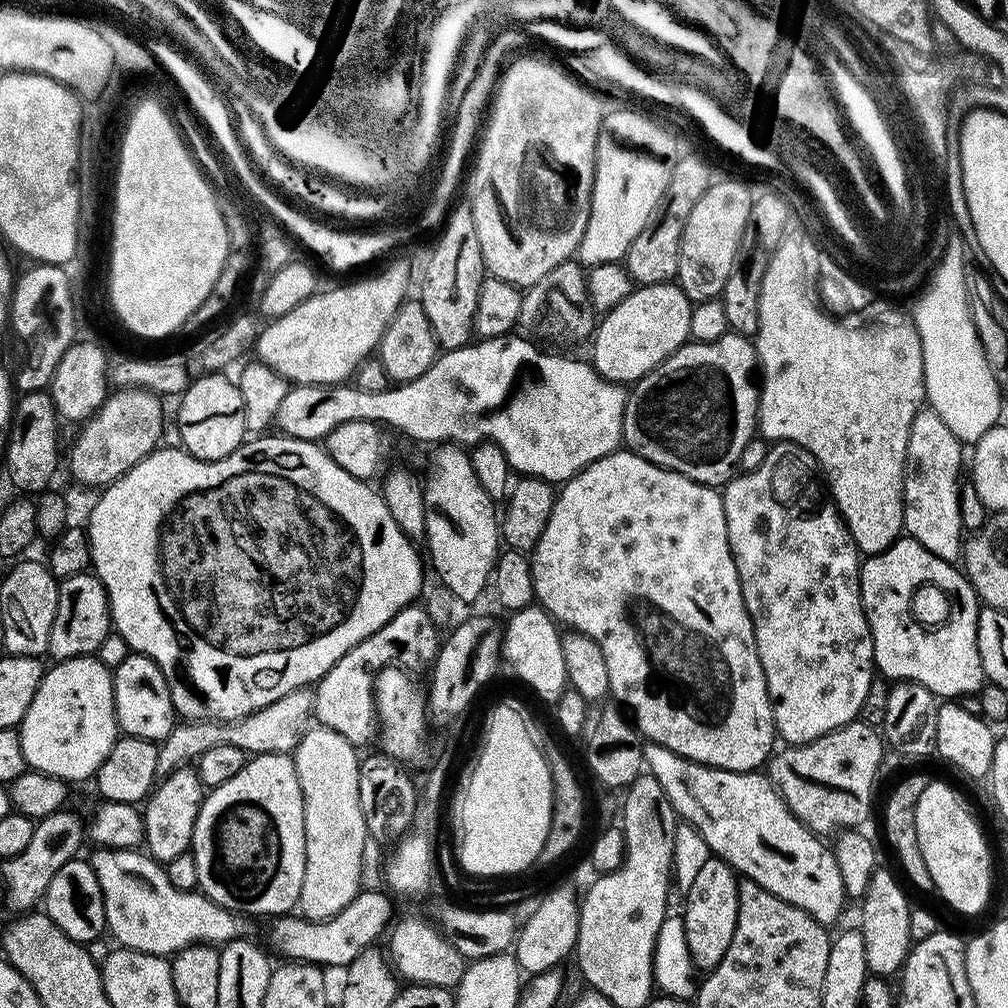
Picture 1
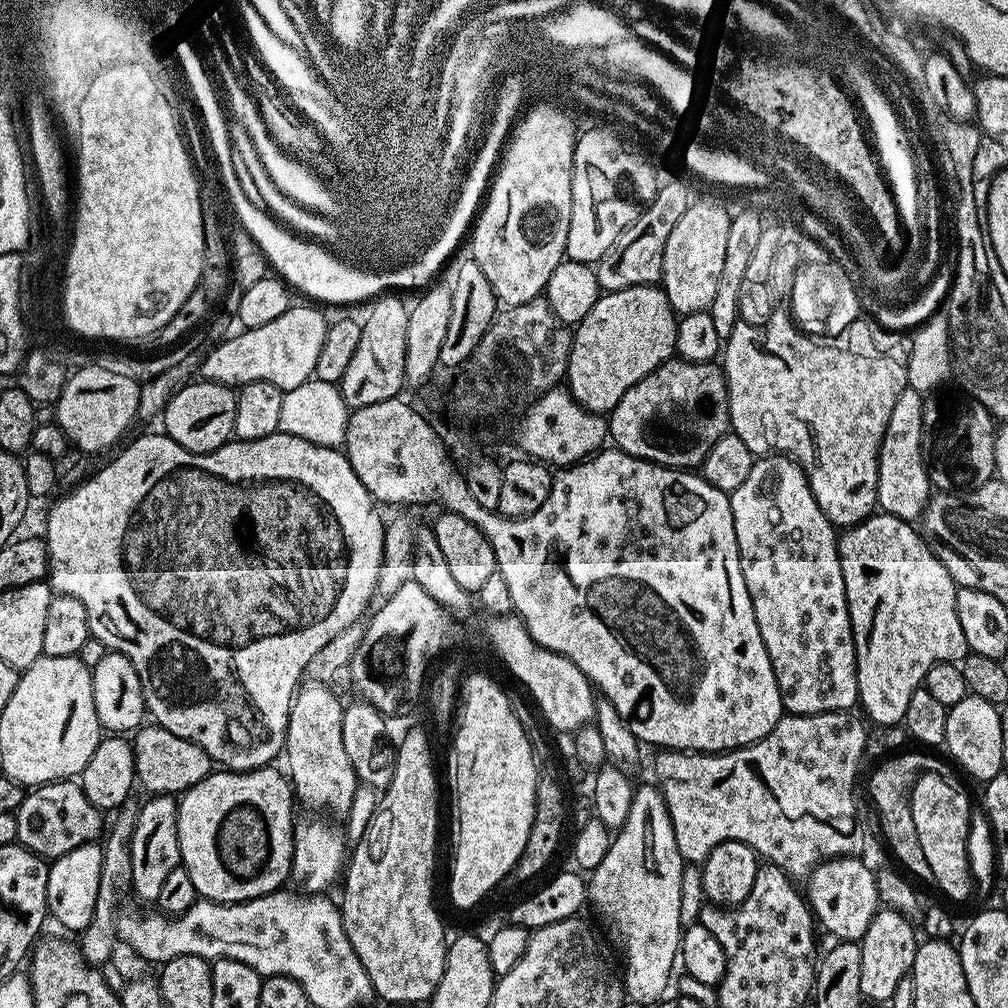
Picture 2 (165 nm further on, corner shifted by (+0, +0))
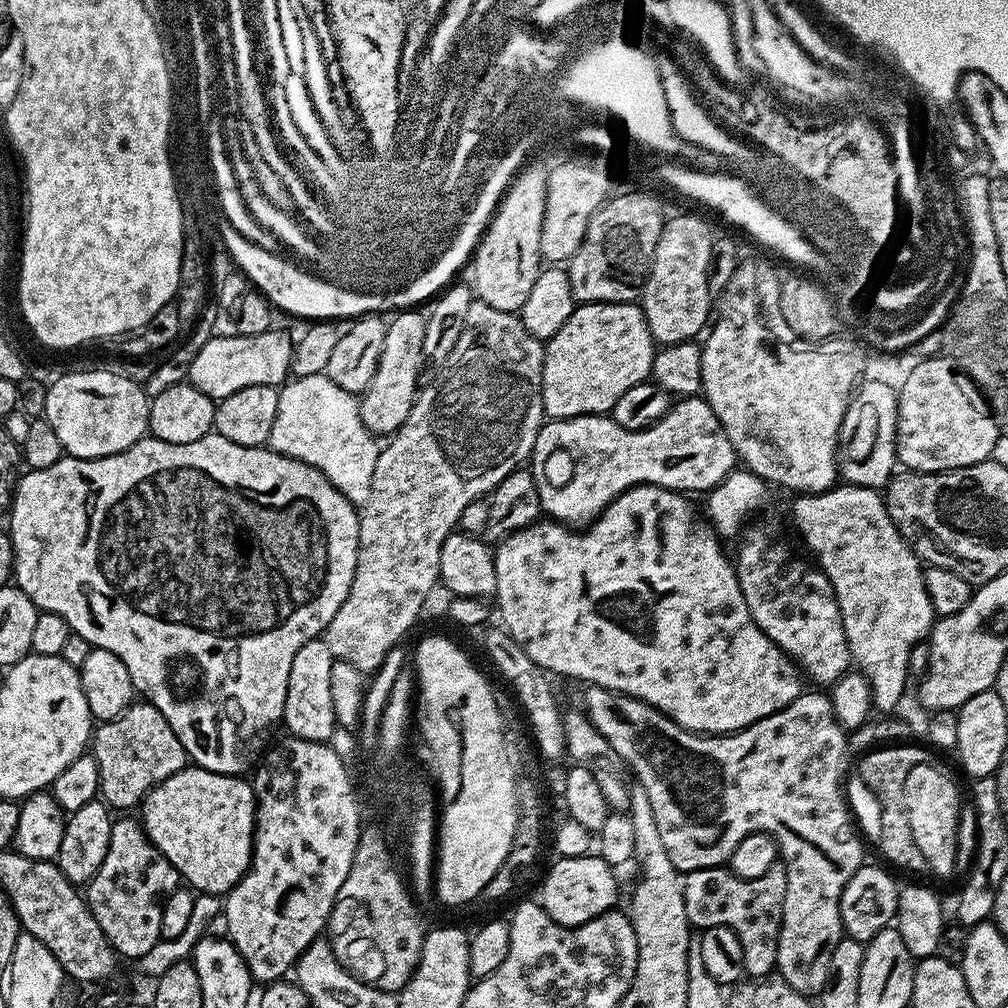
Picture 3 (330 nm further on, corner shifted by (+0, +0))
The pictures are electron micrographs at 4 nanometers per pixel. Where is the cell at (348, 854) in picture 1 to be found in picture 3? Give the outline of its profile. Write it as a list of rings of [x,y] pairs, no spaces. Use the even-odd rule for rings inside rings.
[[[314,637],[310,642],[303,644],[294,656],[290,666],[290,679],[287,683],[286,702],[283,704],[283,725],[287,726],[287,733],[301,737],[308,741],[329,741],[334,732],[334,719],[332,715],[332,699],[330,695],[330,670],[335,662],[328,644],[321,637]]]

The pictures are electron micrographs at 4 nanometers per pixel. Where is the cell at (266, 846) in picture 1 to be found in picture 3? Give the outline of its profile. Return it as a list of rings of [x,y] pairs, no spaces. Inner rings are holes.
[[[186,766],[152,788],[142,801],[143,808],[144,832],[152,840],[152,845],[176,867],[197,893],[226,894],[248,871],[252,863],[252,841],[256,834],[256,796],[247,779]]]

